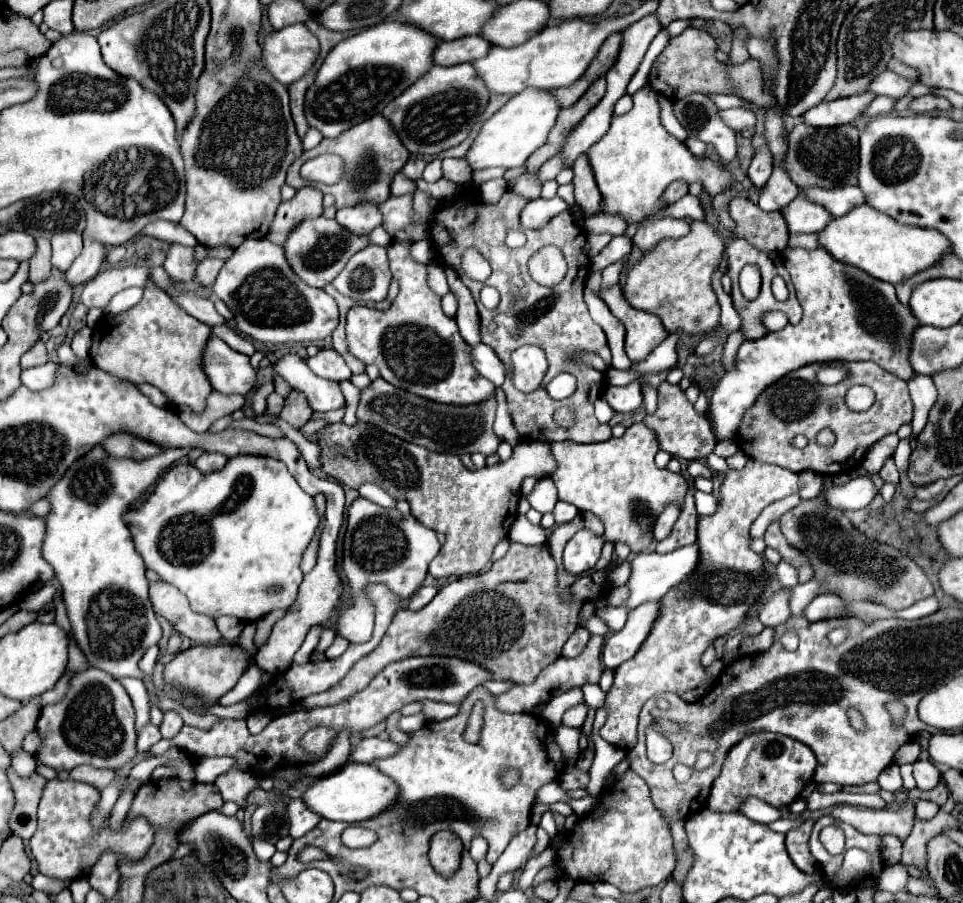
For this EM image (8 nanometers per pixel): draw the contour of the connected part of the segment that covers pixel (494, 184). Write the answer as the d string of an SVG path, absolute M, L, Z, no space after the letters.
M490 180L480 186L480 200L486 204L496 204L500 196L506 192L506 182L504 180Z

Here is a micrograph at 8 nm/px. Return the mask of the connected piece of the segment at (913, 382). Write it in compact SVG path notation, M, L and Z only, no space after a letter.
M914 374L908 380L908 390L910 390L910 398L914 402L914 418L910 422L912 424L912 436L910 438L916 438L918 432L926 426L928 412L936 404L938 392L936 392L936 386L932 384L932 378L922 376L922 374Z

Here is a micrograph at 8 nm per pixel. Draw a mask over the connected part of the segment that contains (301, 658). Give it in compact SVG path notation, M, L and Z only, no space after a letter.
M312 627L310 628L306 638L293 657L293 662L297 664L304 664L310 660L311 654L314 652L323 627Z

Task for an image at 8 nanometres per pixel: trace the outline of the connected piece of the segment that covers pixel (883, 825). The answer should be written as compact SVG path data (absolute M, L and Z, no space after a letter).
M940 782L930 792L922 792L918 788L910 790L908 800L902 808L890 806L884 810L870 810L870 808L860 809L851 805L837 805L831 811L831 816L852 825L863 834L896 834L900 840L904 840L912 830L914 802L920 798L932 800L936 804L944 804L946 784Z

